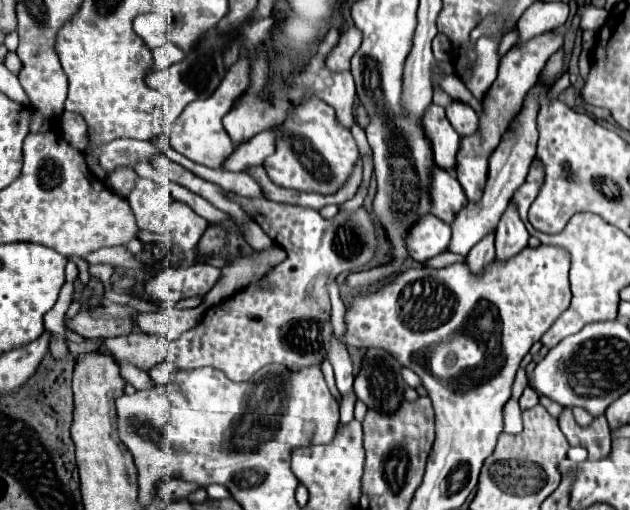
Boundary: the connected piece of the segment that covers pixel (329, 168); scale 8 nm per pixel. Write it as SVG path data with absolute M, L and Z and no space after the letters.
M308 98L302 106L298 106L288 116L284 126L278 128L278 132L276 154L266 158L264 168L270 180L282 188L336 194L346 184L356 162L360 160L360 150L352 132L346 132L344 126L336 120L334 108L318 98Z

